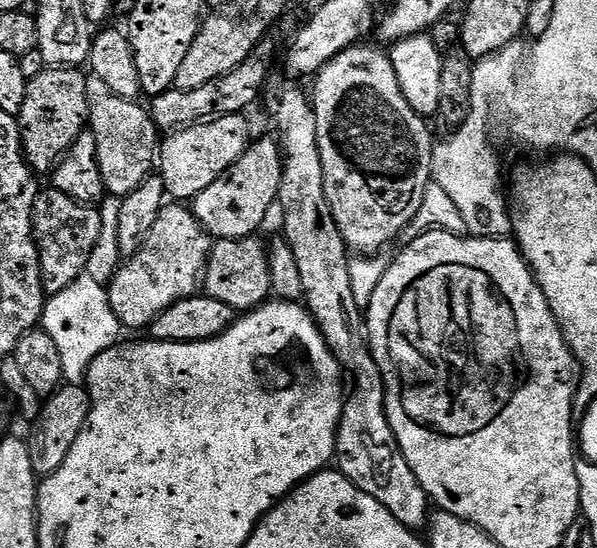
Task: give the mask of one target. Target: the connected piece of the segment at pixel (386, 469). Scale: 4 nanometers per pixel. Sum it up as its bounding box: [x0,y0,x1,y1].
[269,83,431,528]

